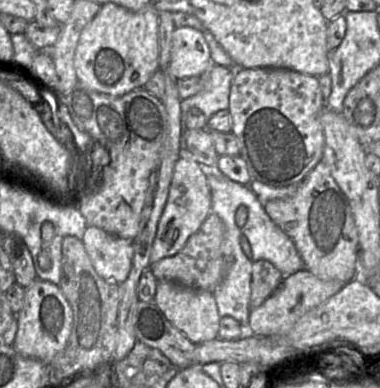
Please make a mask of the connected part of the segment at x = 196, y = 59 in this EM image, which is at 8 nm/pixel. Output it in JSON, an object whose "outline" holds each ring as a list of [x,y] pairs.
{"outline":[[[188,26],[172,34],[171,55],[166,72],[176,80],[200,76],[212,65],[209,45],[203,34]]]}

